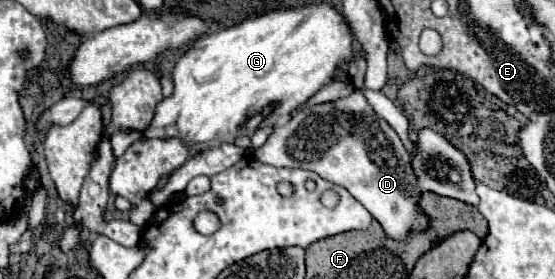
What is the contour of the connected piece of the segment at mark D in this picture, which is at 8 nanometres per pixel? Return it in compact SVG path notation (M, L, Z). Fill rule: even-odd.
M362 91L300 109L288 123L274 127L266 143L254 151L254 157L274 167L316 171L322 179L346 187L380 221L392 239L400 241L428 227L428 219L416 205L422 191L416 189L418 183L412 173L410 153L396 131L374 113ZM322 147L326 149L322 151Z

